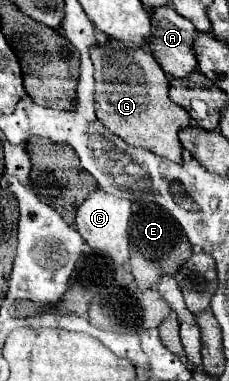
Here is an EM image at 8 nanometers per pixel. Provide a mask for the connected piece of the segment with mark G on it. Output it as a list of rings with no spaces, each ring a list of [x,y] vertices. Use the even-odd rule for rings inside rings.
[[[115,38],[107,44],[91,48],[91,60],[95,66],[95,112],[97,118],[117,136],[127,140],[131,146],[145,146],[157,156],[181,162],[181,142],[177,130],[189,126],[189,114],[173,104],[167,96],[169,80],[153,58],[151,52],[141,48],[125,48]]]

